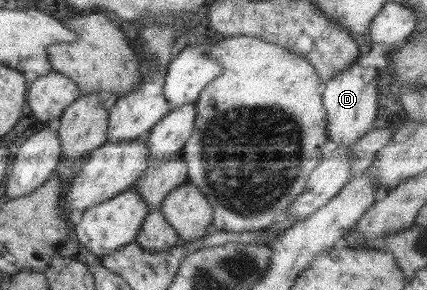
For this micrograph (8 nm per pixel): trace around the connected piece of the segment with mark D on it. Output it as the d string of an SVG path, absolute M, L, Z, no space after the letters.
M356 61L347 70L341 70L341 74L333 76L323 84L322 104L327 114L327 136L329 136L330 148L355 144L375 123L378 115L378 79L376 68L362 67Z

